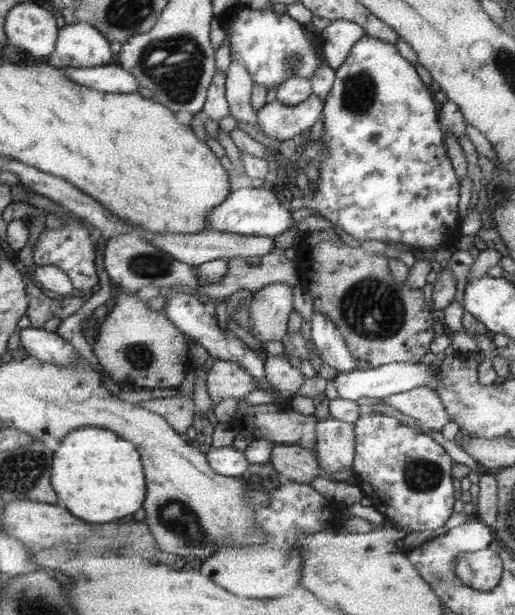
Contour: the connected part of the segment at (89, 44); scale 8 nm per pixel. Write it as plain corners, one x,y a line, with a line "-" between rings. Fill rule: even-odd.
83,22
67,24
60,30
58,39
56,39
55,51
49,56
49,61
46,65
64,69
68,66
73,66
74,68
90,68
110,64
112,50
110,50
108,41
99,29
90,26
90,24

